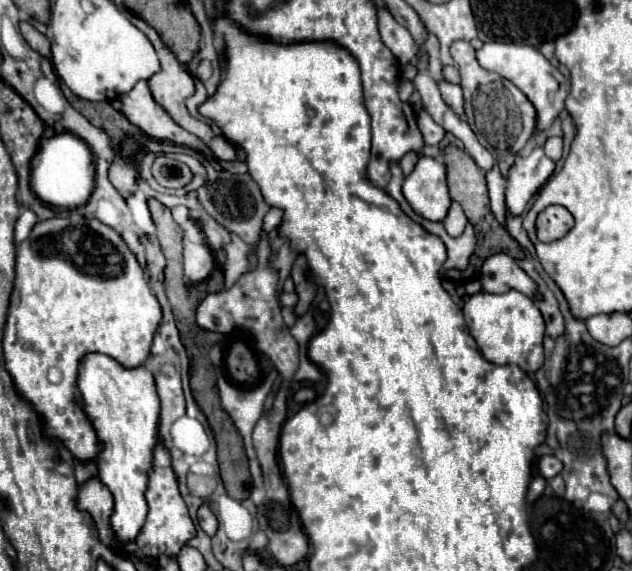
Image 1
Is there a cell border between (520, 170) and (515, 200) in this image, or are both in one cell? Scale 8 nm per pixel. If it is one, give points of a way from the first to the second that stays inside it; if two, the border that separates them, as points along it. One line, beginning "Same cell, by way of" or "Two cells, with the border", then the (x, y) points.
Same cell, by way of (516, 177)

